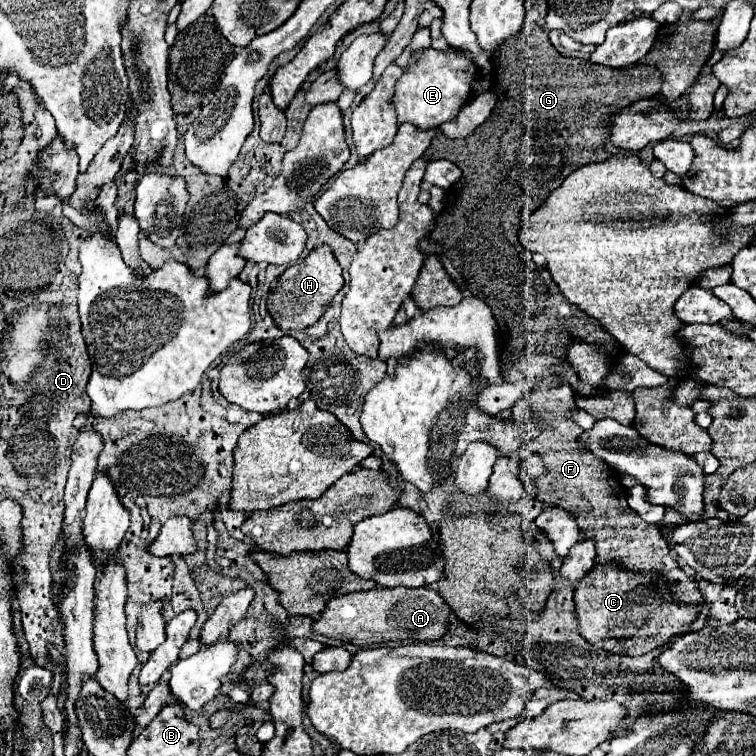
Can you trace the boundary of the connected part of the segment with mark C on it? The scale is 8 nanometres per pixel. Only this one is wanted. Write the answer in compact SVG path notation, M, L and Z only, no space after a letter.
M597 563L577 585L575 605L579 611L579 631L605 651L623 655L645 655L665 645L673 635L691 625L701 611L701 603L683 603L673 595L675 585L657 573L637 573L617 563Z

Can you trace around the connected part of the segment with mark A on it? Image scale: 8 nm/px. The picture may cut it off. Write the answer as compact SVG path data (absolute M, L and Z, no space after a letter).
M379 587L365 593L349 593L331 599L325 613L321 613L321 617L313 623L313 631L359 647L379 643L399 645L403 641L439 641L449 631L451 615L453 609L431 587Z

